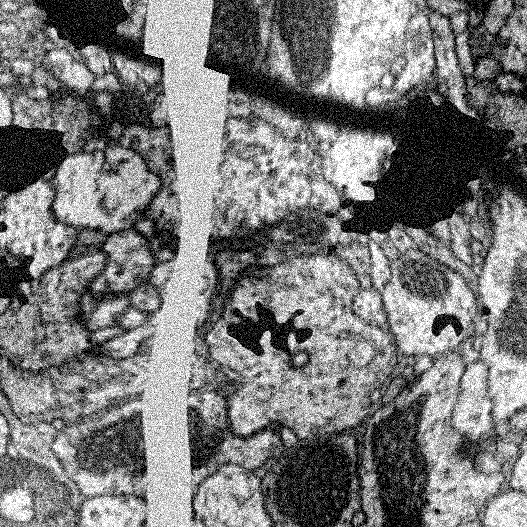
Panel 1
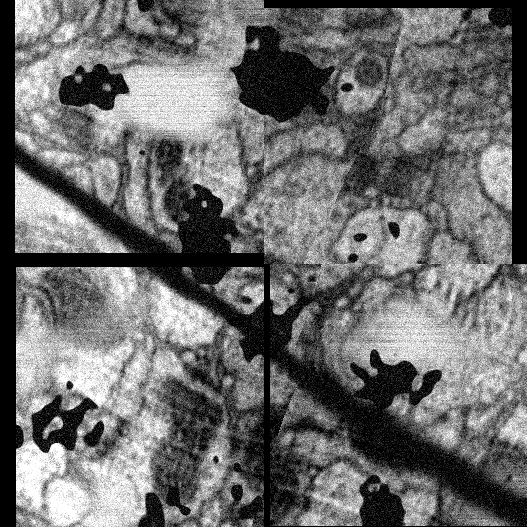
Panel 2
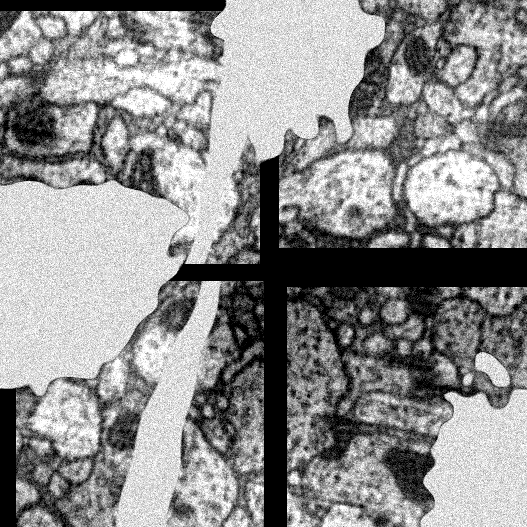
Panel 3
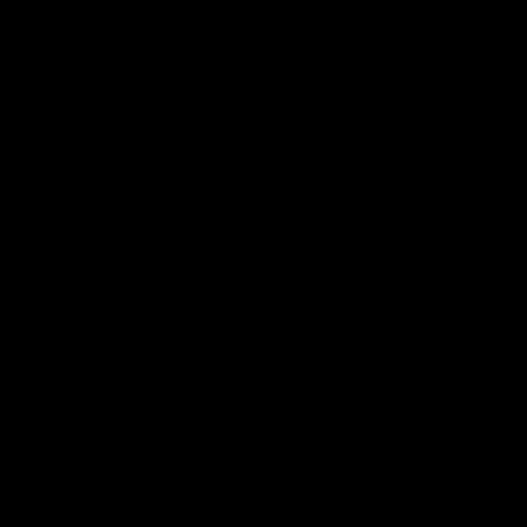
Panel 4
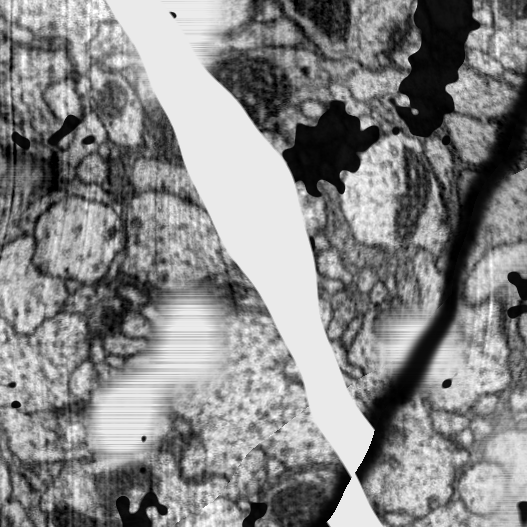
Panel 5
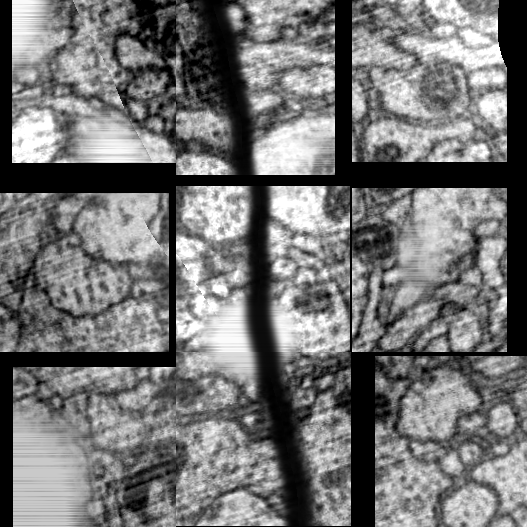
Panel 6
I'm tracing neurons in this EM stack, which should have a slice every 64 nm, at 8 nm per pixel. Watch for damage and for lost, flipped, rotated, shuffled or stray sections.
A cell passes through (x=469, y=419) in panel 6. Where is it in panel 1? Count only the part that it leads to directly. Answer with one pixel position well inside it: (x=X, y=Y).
(x=520, y=422)

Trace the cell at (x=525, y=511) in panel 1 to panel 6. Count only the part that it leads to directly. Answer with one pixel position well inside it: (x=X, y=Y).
(x=471, y=509)

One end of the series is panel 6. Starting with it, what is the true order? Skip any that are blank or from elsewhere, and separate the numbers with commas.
6, 3, 5, 2, 1

